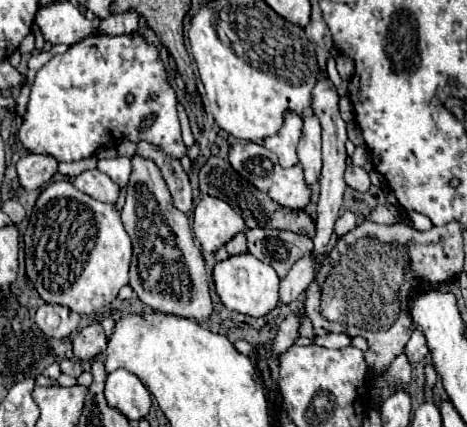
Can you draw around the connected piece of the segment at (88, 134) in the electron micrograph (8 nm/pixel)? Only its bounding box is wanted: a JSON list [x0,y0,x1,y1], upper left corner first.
[19,33,199,163]

